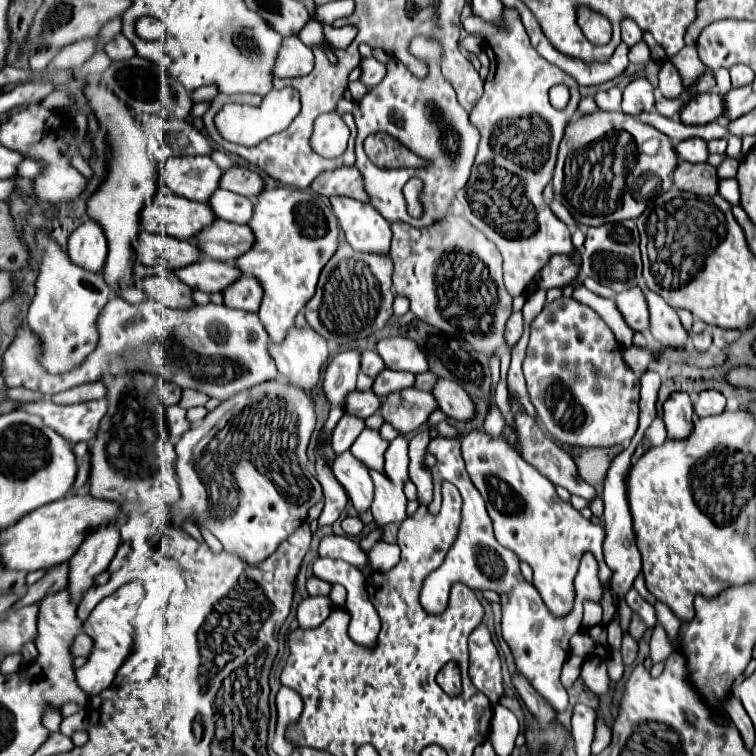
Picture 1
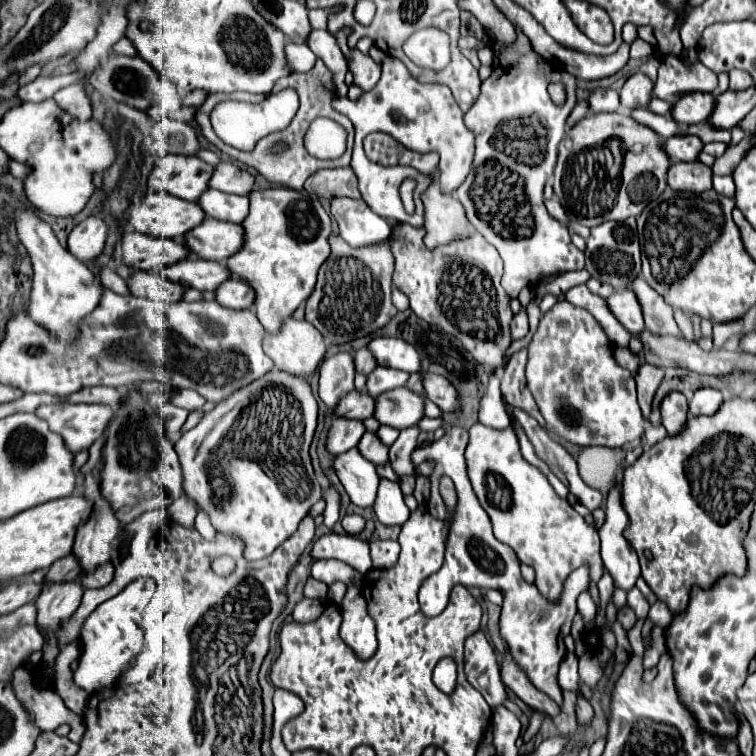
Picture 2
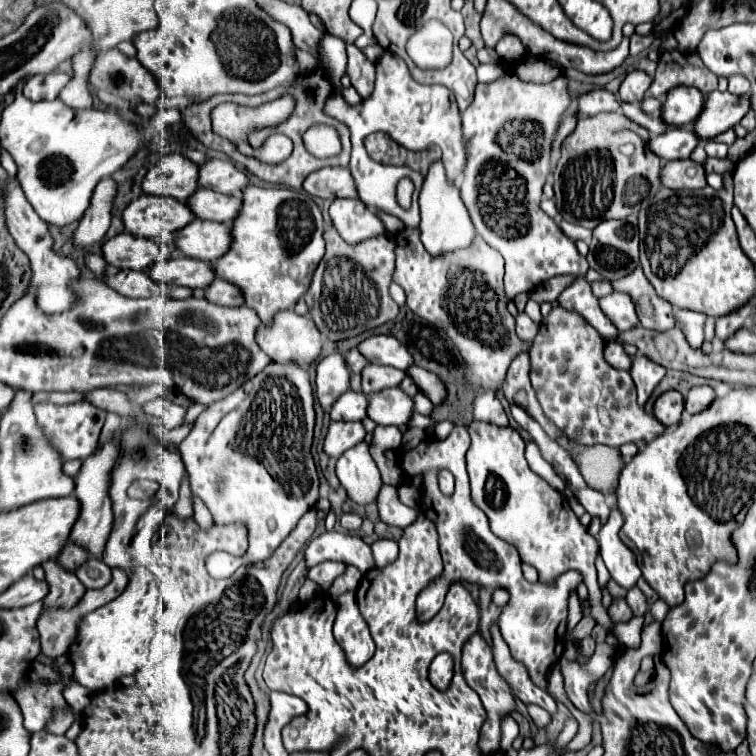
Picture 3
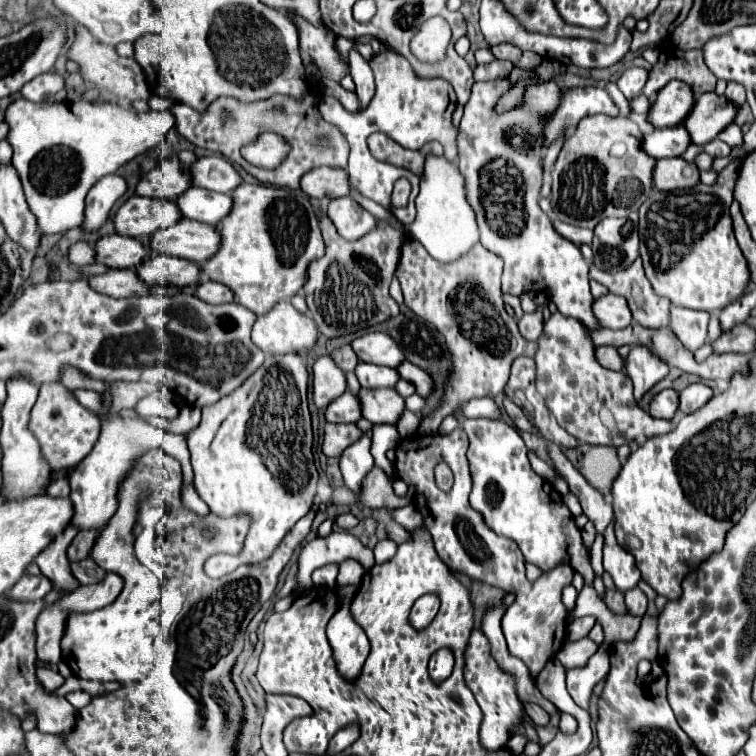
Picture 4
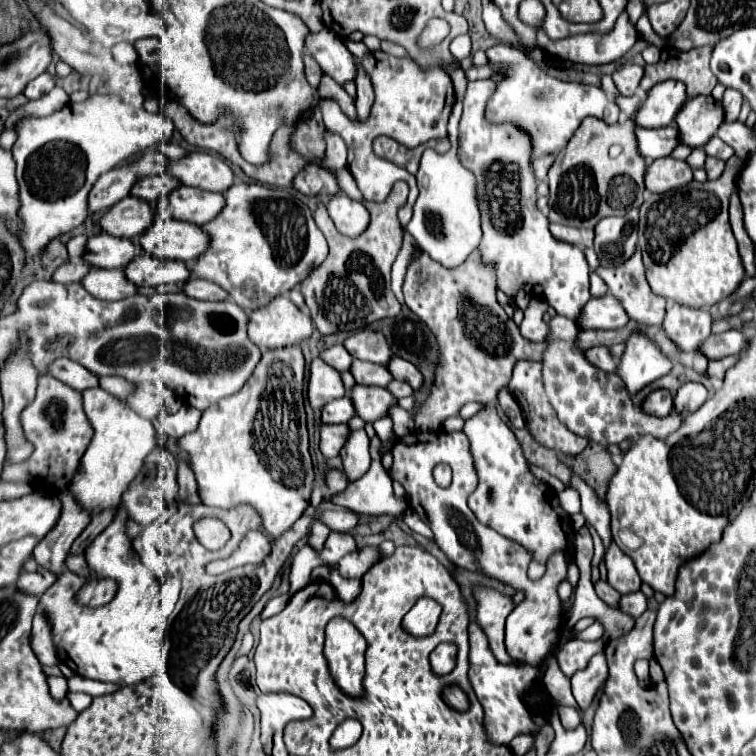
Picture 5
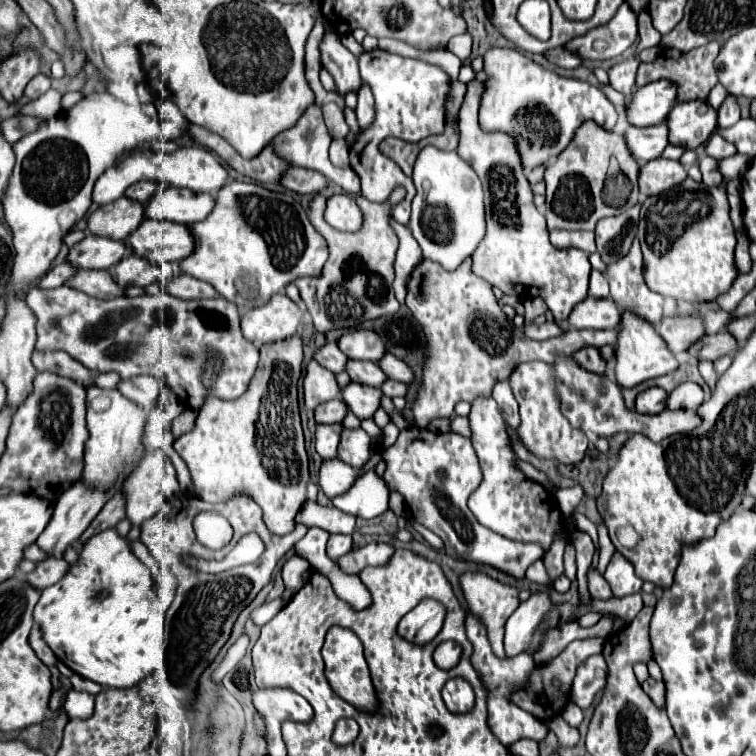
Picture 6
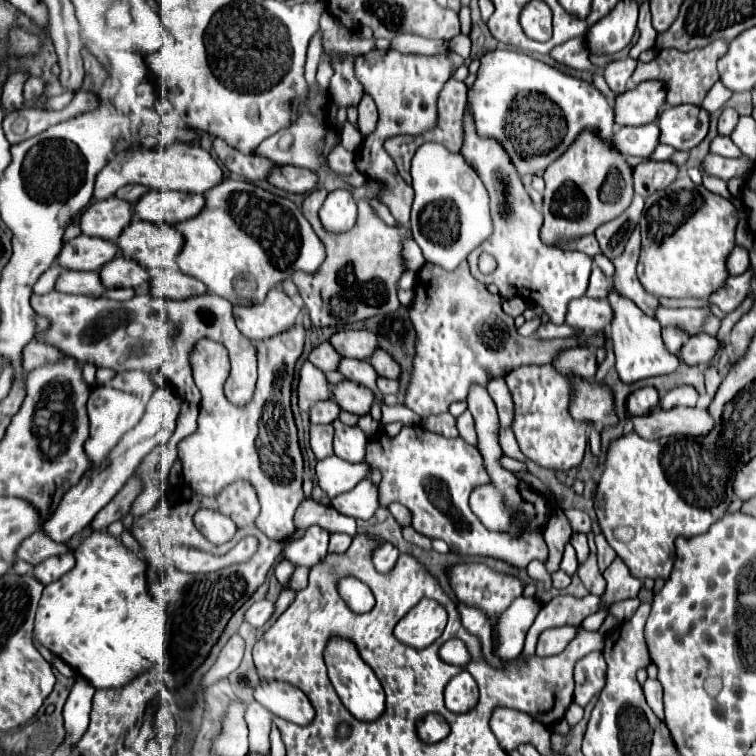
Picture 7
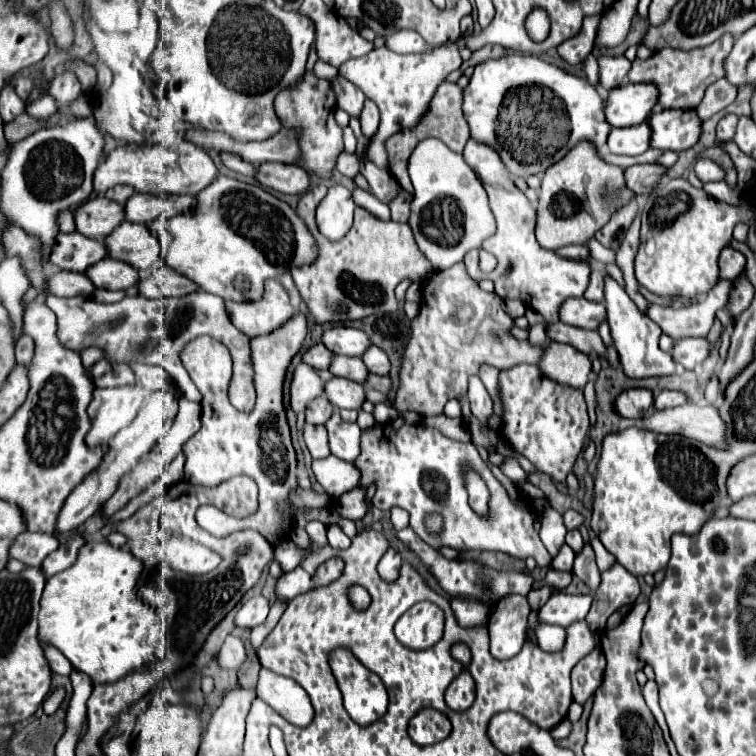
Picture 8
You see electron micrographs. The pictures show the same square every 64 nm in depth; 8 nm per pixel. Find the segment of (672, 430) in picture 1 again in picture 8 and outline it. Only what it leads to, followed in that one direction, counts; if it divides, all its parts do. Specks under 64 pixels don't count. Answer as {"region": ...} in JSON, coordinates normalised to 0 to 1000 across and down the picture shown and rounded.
{"region":[[[825,516],[812,529],[812,542],[823,553],[847,556],[849,548],[862,537],[862,519],[860,516]]]}

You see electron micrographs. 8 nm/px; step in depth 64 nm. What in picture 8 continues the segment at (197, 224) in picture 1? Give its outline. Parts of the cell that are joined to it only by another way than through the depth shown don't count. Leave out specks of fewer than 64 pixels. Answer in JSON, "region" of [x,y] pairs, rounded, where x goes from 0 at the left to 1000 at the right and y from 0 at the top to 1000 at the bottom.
{"region":[[[119,262],[98,280],[101,307],[114,315],[140,315],[151,299],[161,294],[161,270],[146,267],[143,262]]]}

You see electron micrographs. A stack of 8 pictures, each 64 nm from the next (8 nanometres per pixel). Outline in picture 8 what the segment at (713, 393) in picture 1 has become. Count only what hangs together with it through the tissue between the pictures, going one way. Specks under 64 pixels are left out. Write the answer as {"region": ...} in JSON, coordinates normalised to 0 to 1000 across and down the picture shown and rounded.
{"region":[[[878,516],[878,519],[873,519],[870,524],[865,524],[865,534],[862,534],[862,540],[865,540],[865,542],[881,542],[881,540],[899,537],[899,534],[905,534],[905,532],[907,532],[907,524],[905,524],[905,521]]]}

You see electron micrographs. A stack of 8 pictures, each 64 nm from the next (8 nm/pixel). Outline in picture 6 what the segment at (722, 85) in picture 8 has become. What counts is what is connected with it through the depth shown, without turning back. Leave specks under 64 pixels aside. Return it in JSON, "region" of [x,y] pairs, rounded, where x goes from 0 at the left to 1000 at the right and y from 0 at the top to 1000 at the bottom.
{"region":[[[947,111],[947,114],[939,119],[939,124],[937,124],[934,135],[937,135],[944,146],[950,146],[950,143],[952,143],[952,138],[960,132],[960,127],[963,127],[960,116],[958,116],[955,111]]]}

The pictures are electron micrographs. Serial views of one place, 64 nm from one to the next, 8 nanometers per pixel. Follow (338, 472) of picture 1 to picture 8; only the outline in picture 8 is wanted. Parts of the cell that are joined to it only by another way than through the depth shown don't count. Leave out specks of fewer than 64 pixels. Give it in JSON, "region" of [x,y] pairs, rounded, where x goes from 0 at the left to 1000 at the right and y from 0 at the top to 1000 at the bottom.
{"region":[[[442,540],[442,548],[434,553],[434,558],[429,563],[434,571],[437,598],[455,611],[468,611],[468,606],[474,606],[474,601],[476,601],[479,569],[474,566],[474,561],[455,558],[450,553],[450,545]]]}

